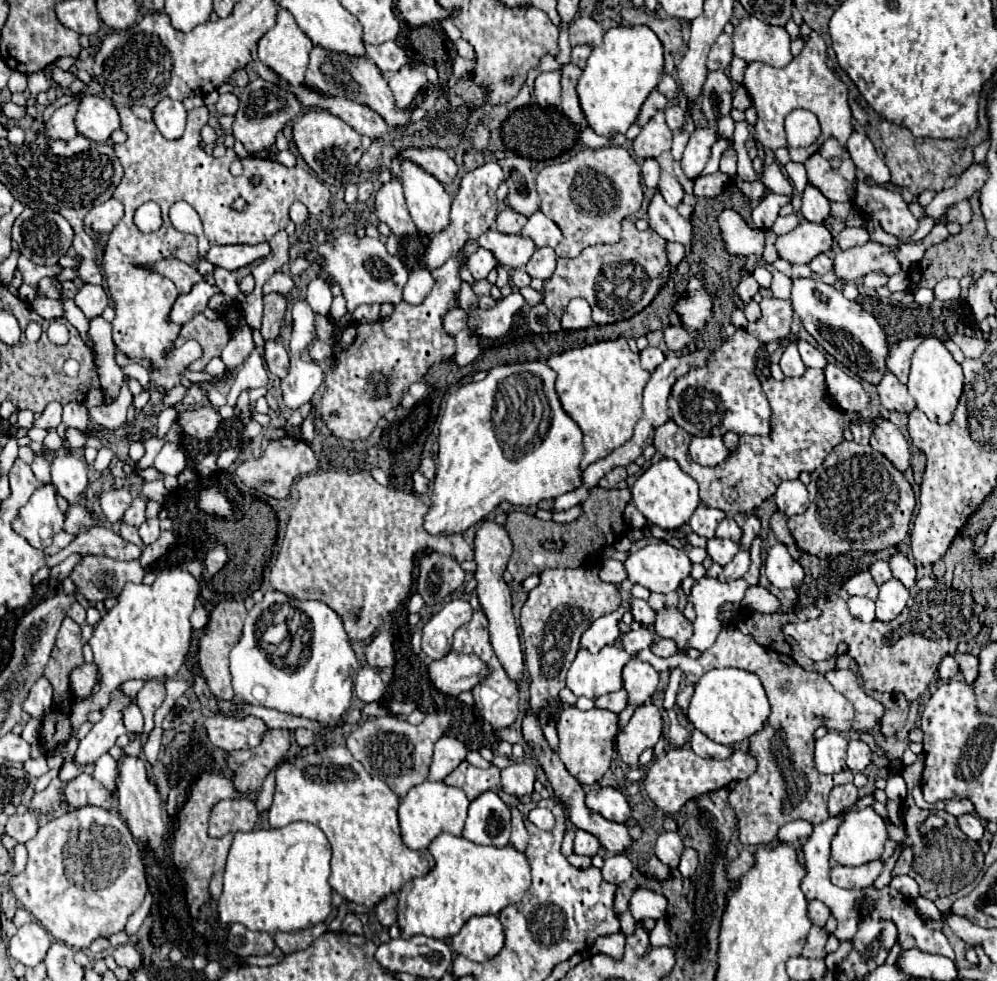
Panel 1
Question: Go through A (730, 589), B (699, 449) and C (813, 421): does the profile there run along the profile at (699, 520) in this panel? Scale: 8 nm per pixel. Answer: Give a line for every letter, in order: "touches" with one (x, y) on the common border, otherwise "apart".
A: apart
B: apart
C: touches (714, 507)

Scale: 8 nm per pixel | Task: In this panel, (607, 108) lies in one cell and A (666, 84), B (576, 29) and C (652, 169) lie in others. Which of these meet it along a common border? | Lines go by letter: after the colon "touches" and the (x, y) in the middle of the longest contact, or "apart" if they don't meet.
A: touches (659, 80)
B: touches (602, 41)
C: apart

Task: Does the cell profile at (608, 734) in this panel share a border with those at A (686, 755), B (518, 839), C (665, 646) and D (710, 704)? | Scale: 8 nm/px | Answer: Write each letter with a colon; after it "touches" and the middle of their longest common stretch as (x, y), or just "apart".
A: apart
B: apart
C: apart
D: apart

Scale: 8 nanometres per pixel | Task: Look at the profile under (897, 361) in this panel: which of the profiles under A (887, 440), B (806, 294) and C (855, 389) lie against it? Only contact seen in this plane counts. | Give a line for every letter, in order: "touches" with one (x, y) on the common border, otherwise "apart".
A: apart
B: touches (886, 358)
C: apart

